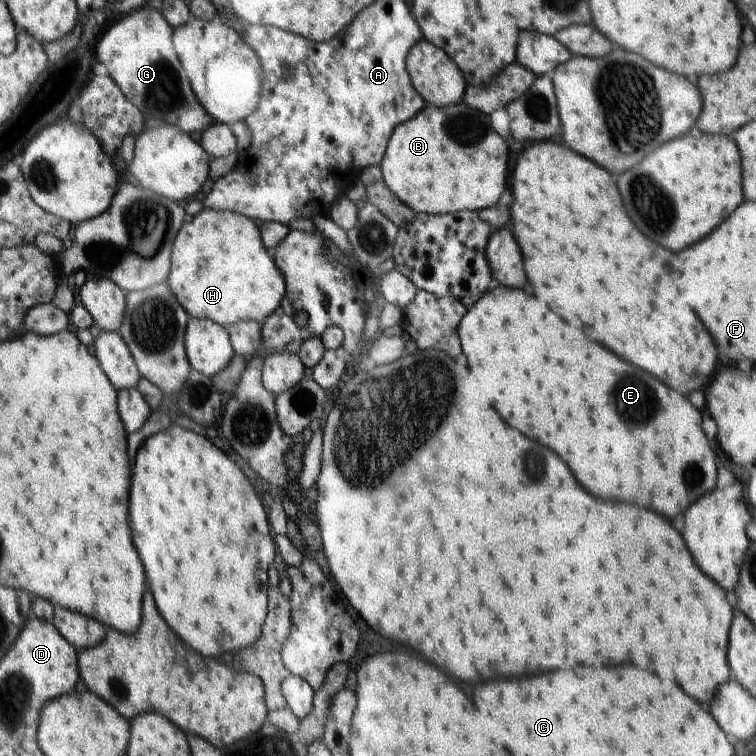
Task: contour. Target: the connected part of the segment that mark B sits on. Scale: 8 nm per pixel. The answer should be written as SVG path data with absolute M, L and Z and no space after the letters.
M464 101L445 107L437 107L434 105L426 105L424 110L410 118L409 121L403 122L396 126L389 138L384 158L380 165L383 181L387 187L406 205L416 213L428 213L431 215L441 215L442 213L456 213L460 211L476 211L493 207L500 204L500 194L506 188L506 158L508 158L507 142L492 128L490 117L481 112L481 110L469 107Z

